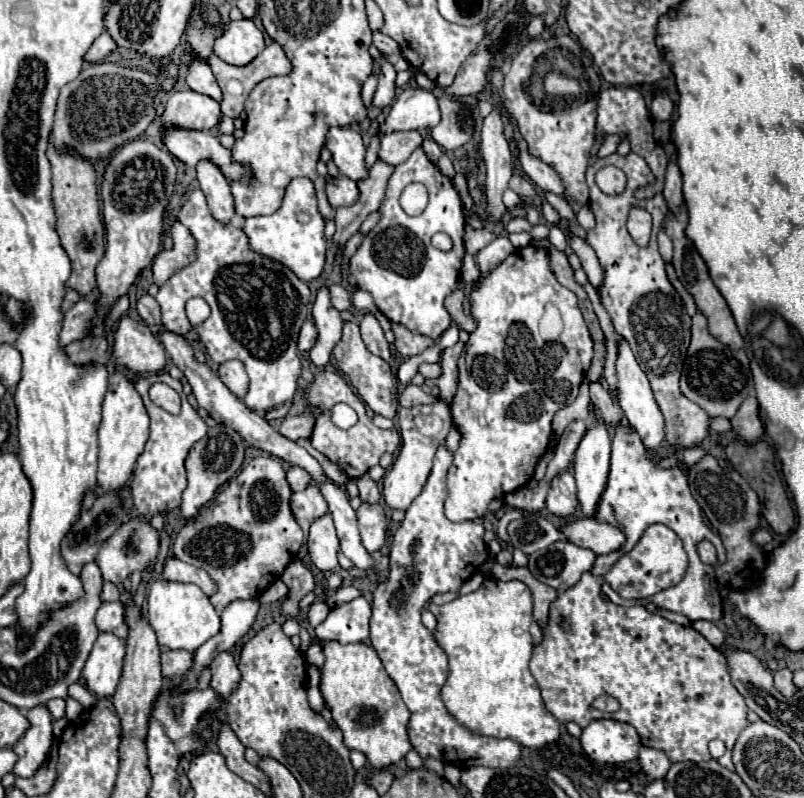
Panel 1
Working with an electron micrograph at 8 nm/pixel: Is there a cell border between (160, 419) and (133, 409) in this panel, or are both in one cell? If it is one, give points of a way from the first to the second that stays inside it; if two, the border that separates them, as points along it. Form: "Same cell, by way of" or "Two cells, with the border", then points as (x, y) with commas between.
Two cells, with the border (127, 488), (133, 476), (136, 462), (142, 455), (142, 452), (144, 452), (149, 438), (150, 425), (150, 419), (142, 397), (134, 388), (130, 376)

